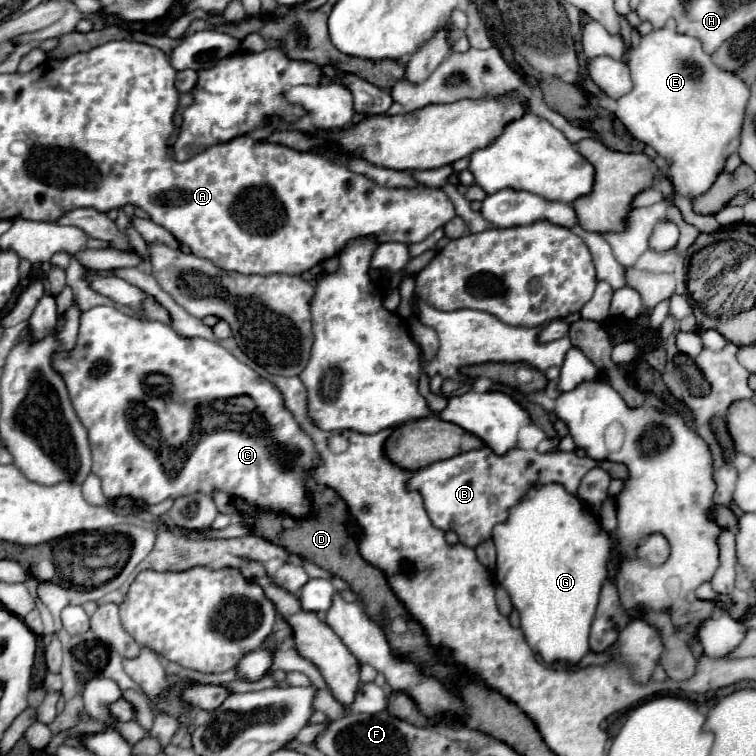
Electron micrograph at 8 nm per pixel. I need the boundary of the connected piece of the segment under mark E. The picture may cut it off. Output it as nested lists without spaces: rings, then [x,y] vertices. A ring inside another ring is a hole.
[[[674,26],[644,34],[640,38],[640,44],[630,52],[628,68],[634,88],[618,98],[614,114],[618,116],[618,120],[622,120],[626,130],[636,140],[652,146],[670,164],[670,176],[676,194],[688,196],[690,200],[704,196],[712,188],[716,178],[724,172],[728,156],[740,146],[750,88],[738,74],[718,68],[712,62],[710,54],[704,52],[698,38],[674,32]]]

